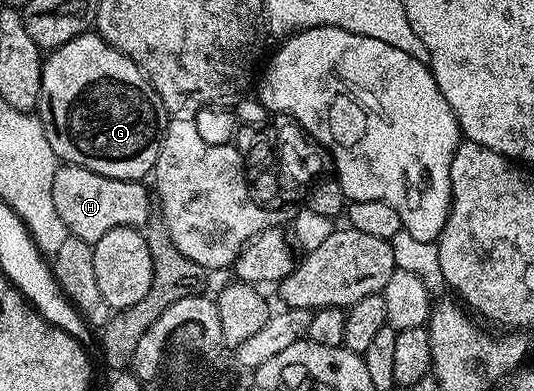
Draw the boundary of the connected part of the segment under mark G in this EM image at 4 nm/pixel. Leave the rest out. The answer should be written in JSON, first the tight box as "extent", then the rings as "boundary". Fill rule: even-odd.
{"extent":[35,30,167,181],"boundary":[[[93,30],[71,38],[71,42],[52,49],[44,57],[41,65],[41,93],[35,115],[58,161],[83,166],[95,174],[120,180],[144,181],[152,173],[155,158],[159,158],[159,146],[163,142],[167,123],[163,102],[139,66],[135,66],[131,58],[115,50],[115,46],[111,46]]]}

